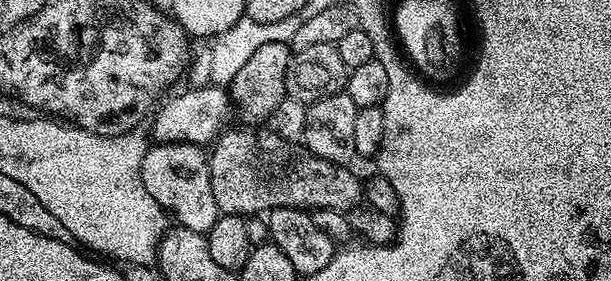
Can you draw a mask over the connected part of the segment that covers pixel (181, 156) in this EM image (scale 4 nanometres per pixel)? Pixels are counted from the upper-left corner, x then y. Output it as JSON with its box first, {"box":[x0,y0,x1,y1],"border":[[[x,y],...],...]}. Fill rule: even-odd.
{"box":[140,143,219,234],"border":[[[156,143],[140,159],[142,183],[150,197],[153,197],[179,226],[200,234],[207,234],[219,215],[217,203],[210,190],[207,156],[207,152],[199,144]]]}

